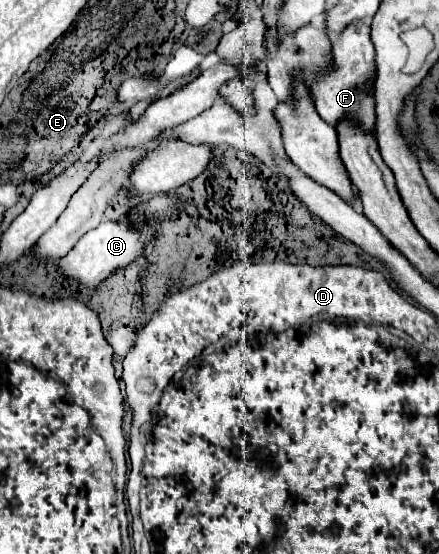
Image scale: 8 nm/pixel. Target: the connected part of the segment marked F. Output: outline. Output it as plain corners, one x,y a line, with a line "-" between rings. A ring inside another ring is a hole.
351,22
345,26
341,36
333,42
333,56
335,56
335,70
323,74
313,84
315,108
319,116
337,128
339,122
347,120
361,128
367,134
375,132
377,114
375,114
375,50
369,38
369,22

